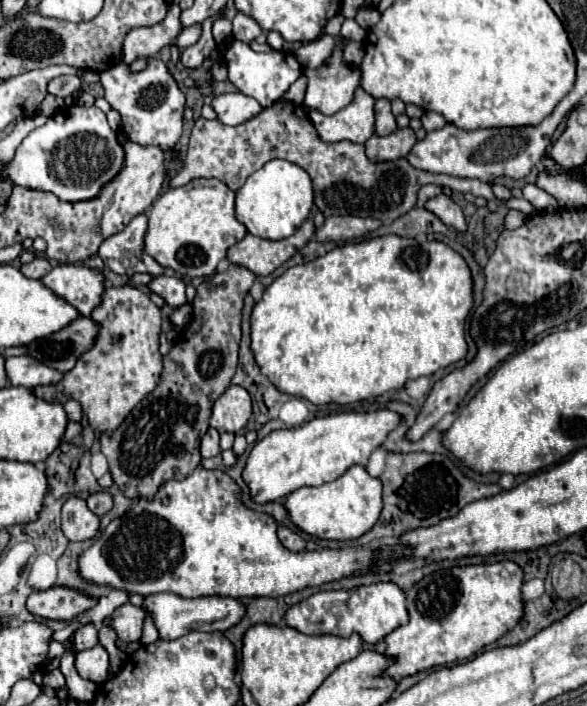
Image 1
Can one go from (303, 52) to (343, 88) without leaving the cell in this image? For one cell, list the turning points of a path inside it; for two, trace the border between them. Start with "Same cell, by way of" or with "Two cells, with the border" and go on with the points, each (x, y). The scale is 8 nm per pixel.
Two cells, with the border (303, 70), (307, 68), (317, 69), (326, 65), (336, 48), (337, 38)

